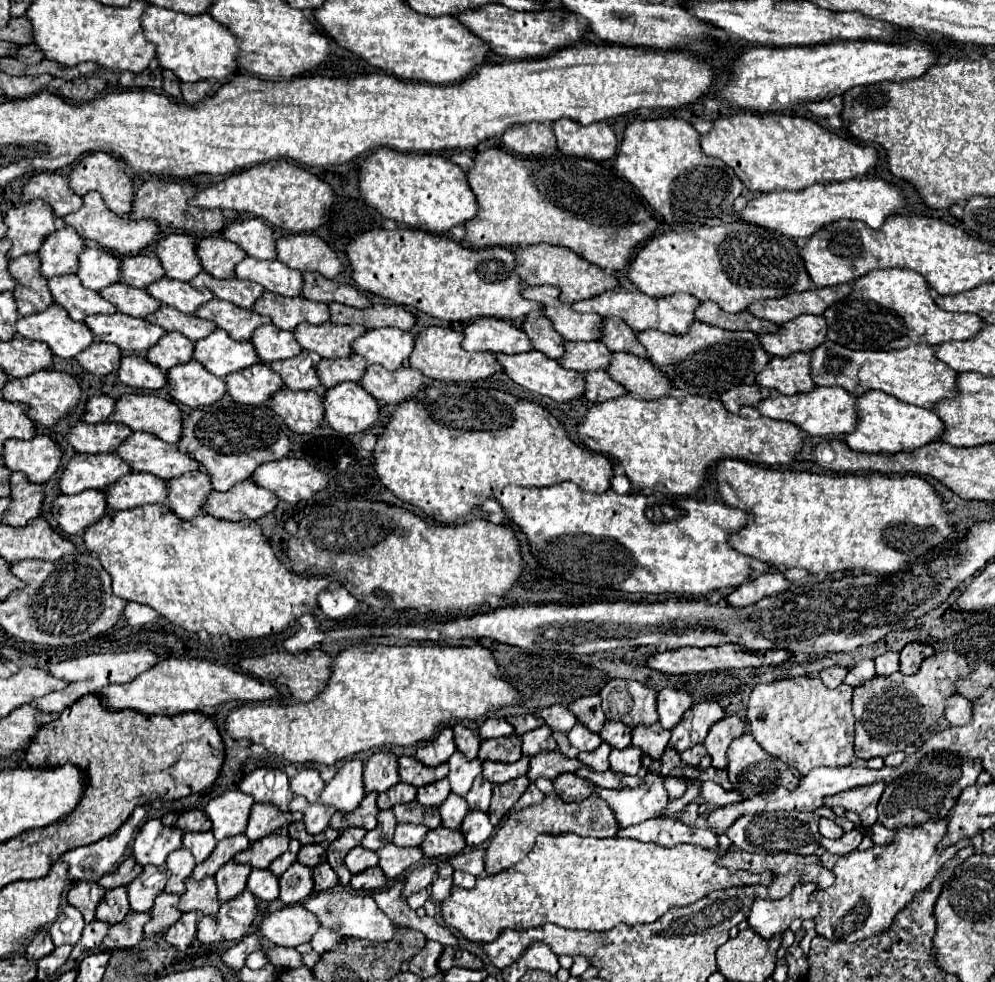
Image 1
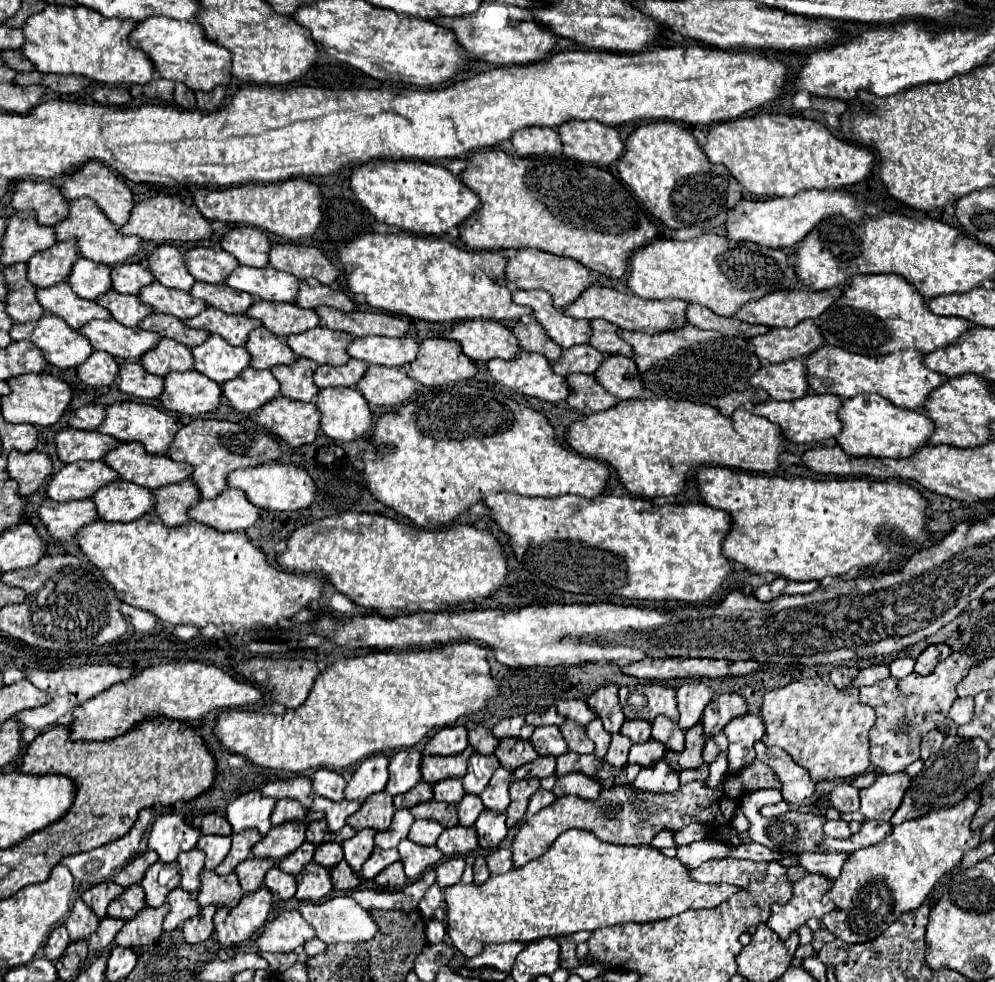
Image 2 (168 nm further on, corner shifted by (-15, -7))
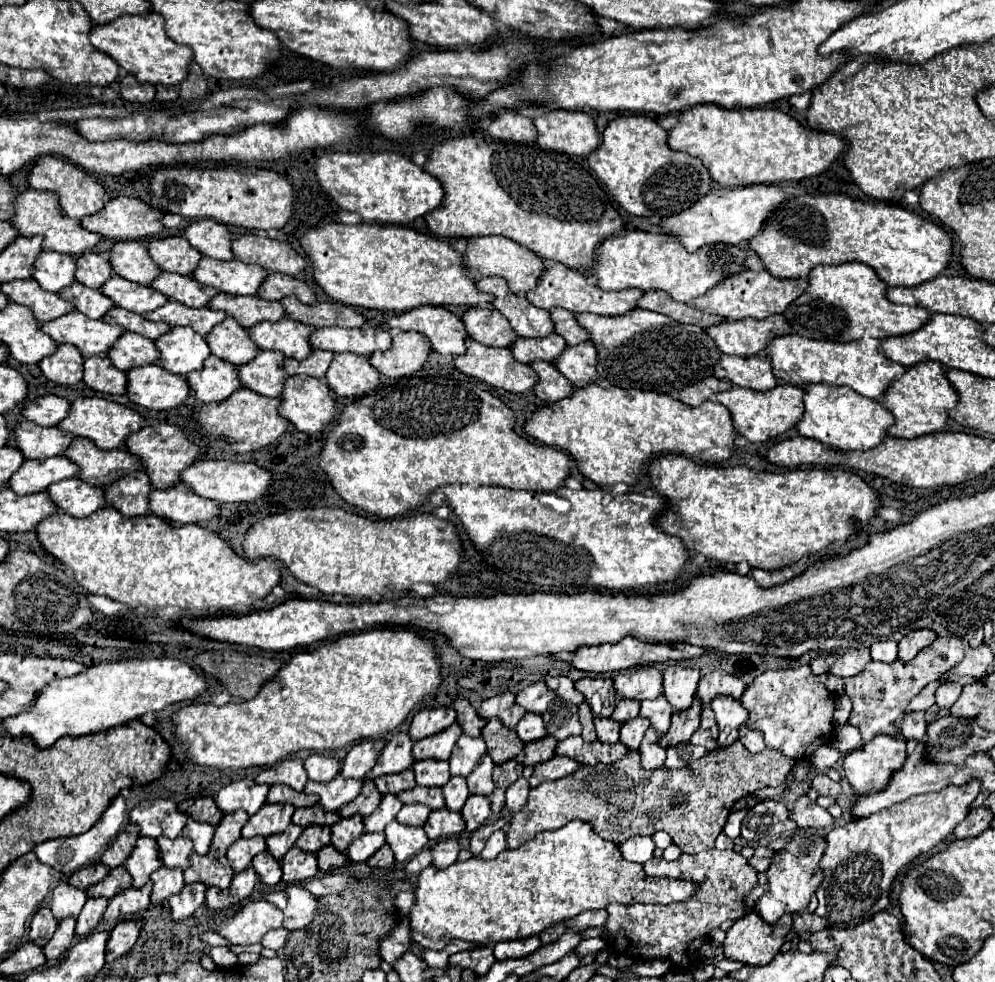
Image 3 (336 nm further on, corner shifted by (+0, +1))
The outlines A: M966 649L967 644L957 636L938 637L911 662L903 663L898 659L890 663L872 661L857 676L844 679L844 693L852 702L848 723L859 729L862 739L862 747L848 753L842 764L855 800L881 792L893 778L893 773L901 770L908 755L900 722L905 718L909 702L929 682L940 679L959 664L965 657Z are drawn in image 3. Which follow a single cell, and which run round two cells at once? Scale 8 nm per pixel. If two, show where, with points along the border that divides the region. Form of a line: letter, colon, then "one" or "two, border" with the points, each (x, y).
A: two, border (900, 735), (879, 734), (862, 745)

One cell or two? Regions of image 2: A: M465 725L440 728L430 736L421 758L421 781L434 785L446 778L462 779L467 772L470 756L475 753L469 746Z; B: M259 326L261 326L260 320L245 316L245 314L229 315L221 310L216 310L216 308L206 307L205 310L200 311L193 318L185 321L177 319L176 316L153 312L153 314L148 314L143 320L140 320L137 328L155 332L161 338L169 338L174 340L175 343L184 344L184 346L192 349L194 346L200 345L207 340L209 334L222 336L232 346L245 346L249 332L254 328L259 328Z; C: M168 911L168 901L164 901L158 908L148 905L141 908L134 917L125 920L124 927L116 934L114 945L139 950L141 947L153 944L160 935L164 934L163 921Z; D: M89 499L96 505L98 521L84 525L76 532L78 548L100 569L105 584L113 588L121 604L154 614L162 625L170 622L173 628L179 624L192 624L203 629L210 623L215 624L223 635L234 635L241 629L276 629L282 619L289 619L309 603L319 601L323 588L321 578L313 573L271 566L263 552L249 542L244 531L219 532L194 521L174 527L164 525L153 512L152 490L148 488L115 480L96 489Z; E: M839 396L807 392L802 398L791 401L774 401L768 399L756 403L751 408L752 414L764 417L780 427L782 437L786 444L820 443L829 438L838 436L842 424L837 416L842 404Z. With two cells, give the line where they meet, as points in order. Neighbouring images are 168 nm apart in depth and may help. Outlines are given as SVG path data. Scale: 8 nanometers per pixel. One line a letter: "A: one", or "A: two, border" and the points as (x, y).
A: two, border (468, 744), (462, 751), (450, 755), (423, 755)
B: two, border (184, 321), (183, 323), (189, 327), (198, 328), (209, 333)
C: one
D: two, border (152, 511), (147, 511), (137, 518), (125, 522), (108, 522), (104, 519), (98, 519)
E: one

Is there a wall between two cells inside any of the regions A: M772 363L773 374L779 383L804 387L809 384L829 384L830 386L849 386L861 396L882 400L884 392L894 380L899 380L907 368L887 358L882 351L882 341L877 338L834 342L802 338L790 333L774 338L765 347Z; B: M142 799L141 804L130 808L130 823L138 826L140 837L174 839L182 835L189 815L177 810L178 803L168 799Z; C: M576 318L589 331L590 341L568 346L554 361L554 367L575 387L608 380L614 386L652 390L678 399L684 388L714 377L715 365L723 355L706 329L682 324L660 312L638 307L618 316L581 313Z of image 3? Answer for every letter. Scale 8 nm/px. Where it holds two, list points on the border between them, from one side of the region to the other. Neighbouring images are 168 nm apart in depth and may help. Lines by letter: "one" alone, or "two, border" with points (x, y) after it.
A: one
B: one
C: two, border (590, 340), (597, 353), (596, 372), (599, 379)

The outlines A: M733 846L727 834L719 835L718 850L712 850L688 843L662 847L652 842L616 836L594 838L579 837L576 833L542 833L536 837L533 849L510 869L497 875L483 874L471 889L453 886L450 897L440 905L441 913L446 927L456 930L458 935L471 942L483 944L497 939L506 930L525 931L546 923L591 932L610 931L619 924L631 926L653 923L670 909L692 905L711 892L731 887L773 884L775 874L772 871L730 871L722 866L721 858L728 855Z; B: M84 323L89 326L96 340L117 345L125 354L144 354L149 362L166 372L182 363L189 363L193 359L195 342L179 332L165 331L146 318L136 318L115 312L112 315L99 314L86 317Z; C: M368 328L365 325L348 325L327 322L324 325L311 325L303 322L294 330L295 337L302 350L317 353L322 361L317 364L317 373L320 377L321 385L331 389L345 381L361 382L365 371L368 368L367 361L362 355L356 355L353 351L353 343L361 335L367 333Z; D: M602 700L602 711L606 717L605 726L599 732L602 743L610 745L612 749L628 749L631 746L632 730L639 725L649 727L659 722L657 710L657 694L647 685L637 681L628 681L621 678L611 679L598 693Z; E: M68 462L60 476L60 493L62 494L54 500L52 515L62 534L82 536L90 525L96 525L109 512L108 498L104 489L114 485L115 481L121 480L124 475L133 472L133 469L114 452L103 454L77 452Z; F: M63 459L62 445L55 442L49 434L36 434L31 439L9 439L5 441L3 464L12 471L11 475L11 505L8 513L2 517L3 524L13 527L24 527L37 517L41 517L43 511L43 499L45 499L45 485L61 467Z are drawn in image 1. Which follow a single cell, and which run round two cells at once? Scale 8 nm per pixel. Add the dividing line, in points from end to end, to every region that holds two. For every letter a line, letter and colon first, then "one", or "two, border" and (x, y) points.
A: one
B: two, border (167, 331), (156, 343), (144, 354)
C: two, border (353, 354), (346, 357), (322, 358)
D: two, border (606, 722), (618, 721), (631, 730)
E: two, border (103, 490), (88, 488), (75, 494), (62, 494)
F: two, border (12, 472), (21, 471), (32, 482), (43, 484)

